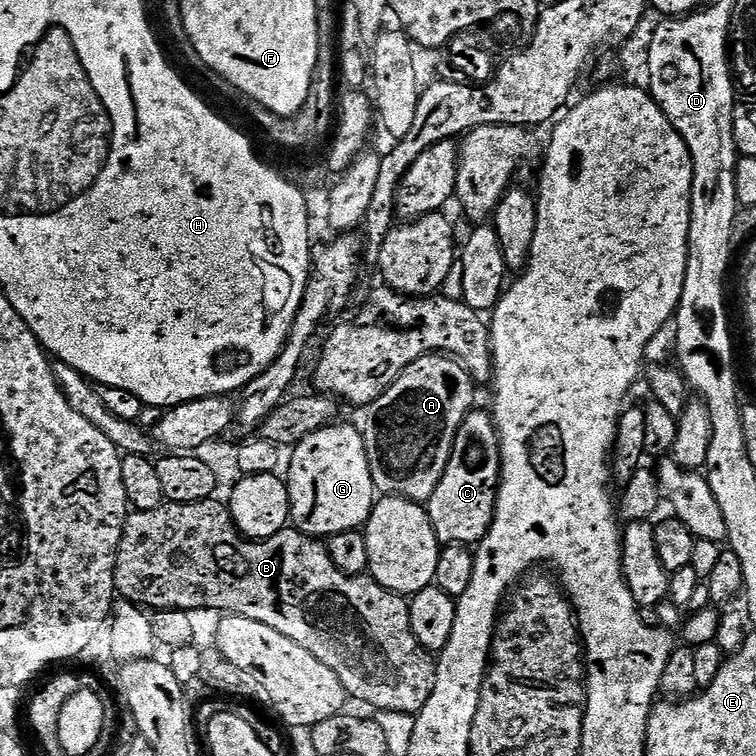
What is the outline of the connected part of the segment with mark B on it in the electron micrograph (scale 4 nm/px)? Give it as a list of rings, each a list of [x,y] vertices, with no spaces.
[[[213,498],[202,502],[194,502],[193,504],[168,502],[156,511],[133,511],[126,521],[124,537],[120,540],[120,551],[116,553],[117,593],[125,601],[143,606],[148,610],[180,608],[183,612],[195,613],[196,608],[213,608],[214,611],[220,612],[219,614],[254,618],[254,622],[262,622],[262,626],[271,626],[274,630],[278,630],[278,634],[286,634],[286,638],[290,638],[290,642],[298,642],[298,646],[302,646],[302,650],[310,650],[310,654],[314,654],[314,658],[318,658],[318,662],[330,666],[330,670],[334,670],[334,674],[338,674],[345,692],[353,701],[361,700],[362,703],[369,704],[369,709],[382,712],[419,714],[426,706],[426,702],[432,696],[434,689],[436,689],[438,668],[428,649],[416,637],[409,601],[403,595],[386,590],[371,578],[365,578],[363,575],[348,575],[343,572],[333,562],[327,543],[321,542],[315,536],[308,536],[299,530],[285,530],[269,540],[245,540],[233,523],[229,505],[227,503],[219,504],[218,501],[219,499]]]

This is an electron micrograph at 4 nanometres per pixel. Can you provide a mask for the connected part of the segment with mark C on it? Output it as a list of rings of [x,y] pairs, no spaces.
[[[469,412],[464,425],[458,430],[456,441],[452,447],[452,457],[444,471],[444,477],[438,482],[434,494],[426,502],[428,517],[432,520],[432,528],[436,532],[441,545],[459,544],[461,546],[476,546],[487,537],[493,526],[496,514],[496,501],[502,487],[502,455],[500,431],[496,428],[493,413]]]

